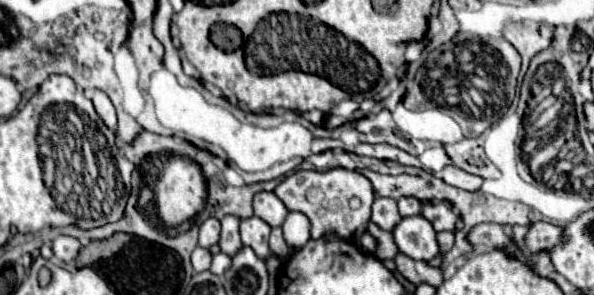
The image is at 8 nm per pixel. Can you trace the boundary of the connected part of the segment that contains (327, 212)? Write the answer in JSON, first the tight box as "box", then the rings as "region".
{"box":[275,169,375,243],"region":[[[331,169],[331,171],[295,171],[283,183],[277,185],[275,195],[285,203],[289,211],[301,211],[311,221],[311,237],[319,239],[325,235],[335,235],[341,241],[357,243],[357,239],[367,231],[371,219],[371,205],[375,191],[371,181],[357,171]]]}

